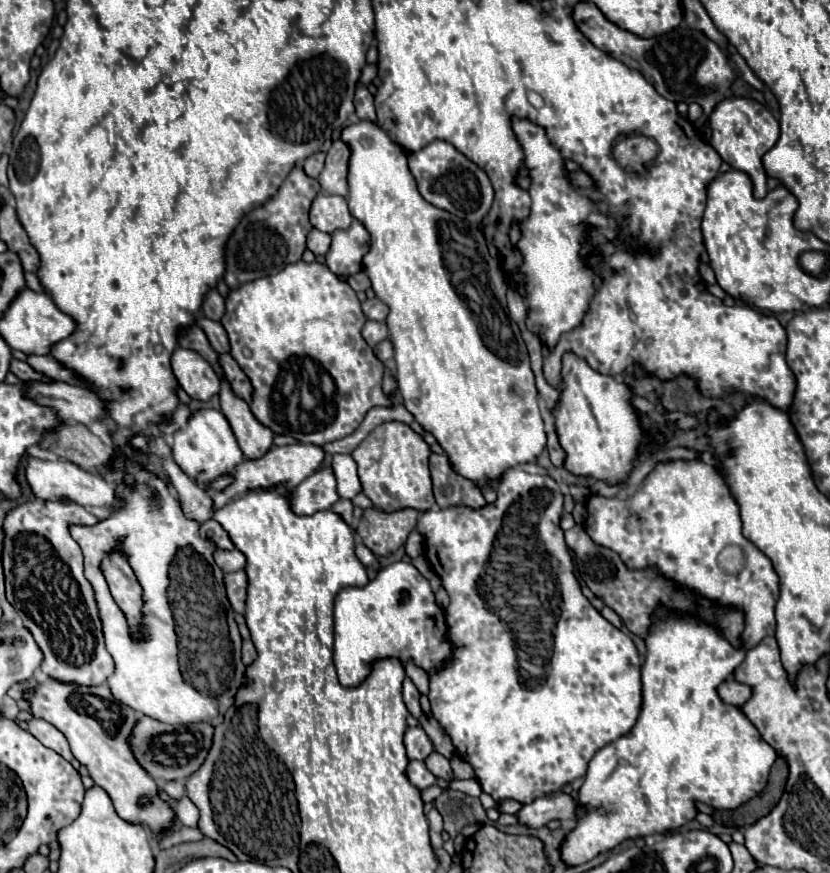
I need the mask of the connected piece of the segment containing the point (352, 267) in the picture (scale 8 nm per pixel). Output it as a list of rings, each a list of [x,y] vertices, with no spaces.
[[[353,219],[349,229],[339,229],[331,233],[331,247],[325,255],[325,265],[335,275],[355,275],[361,271],[361,259],[369,247],[367,229]]]

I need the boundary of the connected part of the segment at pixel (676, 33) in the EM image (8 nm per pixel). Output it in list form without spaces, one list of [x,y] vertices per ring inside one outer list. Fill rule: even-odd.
[[[579,1],[573,7],[573,21],[579,27],[579,31],[601,51],[611,55],[613,59],[619,59],[627,67],[639,71],[653,87],[655,91],[669,99],[669,101],[685,101],[685,103],[699,103],[705,109],[705,115],[709,115],[715,105],[731,95],[731,81],[735,79],[735,73],[729,65],[727,55],[723,49],[705,37],[705,33],[691,29],[687,25],[681,25],[665,35],[643,39],[637,37],[625,29],[619,29],[611,21],[605,19],[605,15],[591,3],[591,1]]]

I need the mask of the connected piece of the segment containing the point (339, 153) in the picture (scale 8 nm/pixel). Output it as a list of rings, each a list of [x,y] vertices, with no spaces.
[[[333,141],[331,149],[327,151],[325,167],[319,175],[319,185],[323,193],[331,195],[347,195],[347,159],[349,151],[343,141]]]

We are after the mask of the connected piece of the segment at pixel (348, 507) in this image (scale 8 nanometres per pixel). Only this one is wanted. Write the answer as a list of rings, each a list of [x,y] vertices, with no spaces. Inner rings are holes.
[[[339,499],[331,509],[339,513],[349,525],[353,525],[353,503],[349,499]]]

